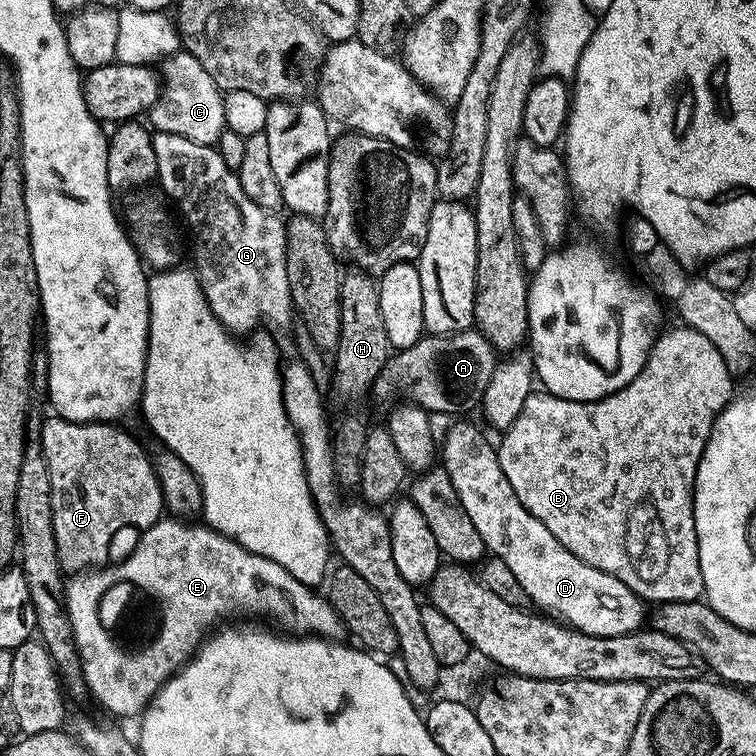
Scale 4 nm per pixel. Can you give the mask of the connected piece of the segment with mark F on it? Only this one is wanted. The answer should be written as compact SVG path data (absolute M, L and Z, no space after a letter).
M53 415L52 420L44 420L40 426L40 444L44 447L44 457L50 474L52 491L52 525L54 542L58 550L61 569L95 570L109 563L108 551L112 539L123 528L143 530L157 524L165 515L166 505L156 476L153 457L131 436L123 432L123 427L112 422L79 424Z

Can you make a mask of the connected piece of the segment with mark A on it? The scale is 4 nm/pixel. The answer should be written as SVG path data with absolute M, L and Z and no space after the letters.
M475 327L468 328L465 332L451 332L445 336L425 334L420 337L414 346L393 351L388 361L382 366L377 380L373 382L371 395L376 395L380 400L395 401L399 392L405 392L407 399L413 404L425 408L429 414L452 412L468 412L471 408L481 407L486 386L490 382L490 374L494 374L498 363L498 353L492 344Z

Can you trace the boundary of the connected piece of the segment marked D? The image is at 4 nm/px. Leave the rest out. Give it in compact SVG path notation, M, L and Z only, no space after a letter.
M453 423L442 439L442 467L449 472L450 480L458 498L461 499L462 509L469 515L469 520L473 523L485 549L502 562L506 562L506 566L510 566L514 578L520 583L522 590L526 590L529 599L534 604L536 602L537 609L545 608L540 610L563 622L567 627L576 628L591 636L621 636L627 632L641 631L645 601L636 596L634 590L630 590L630 586L618 582L618 578L570 554L570 550L566 550L566 546L562 546L562 542L558 542L558 538L554 538L554 534L550 534L550 530L546 530L546 526L542 526L538 518L528 513L526 506L518 502L518 494L514 494L514 486L510 486L506 474L502 474L496 450L497 445L493 441L491 444L484 437L483 430L475 428L472 424Z

